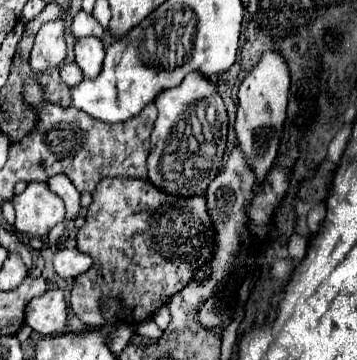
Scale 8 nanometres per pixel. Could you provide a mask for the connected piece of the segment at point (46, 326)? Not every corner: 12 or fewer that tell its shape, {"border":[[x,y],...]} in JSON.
{"border":[[46,291],[26,307],[26,325],[40,335],[60,335],[66,301]]}

